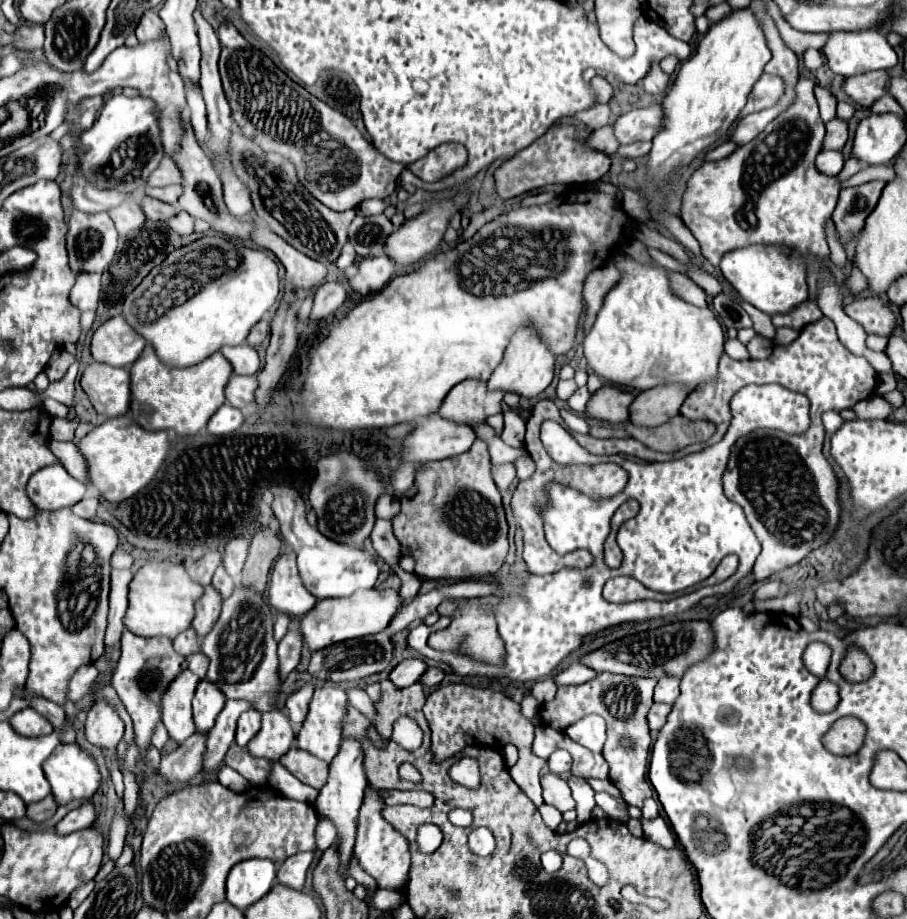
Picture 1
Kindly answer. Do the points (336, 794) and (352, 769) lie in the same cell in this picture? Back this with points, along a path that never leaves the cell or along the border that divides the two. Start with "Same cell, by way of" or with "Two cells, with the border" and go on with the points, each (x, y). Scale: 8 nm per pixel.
Same cell, by way of (335, 797), (339, 808)

